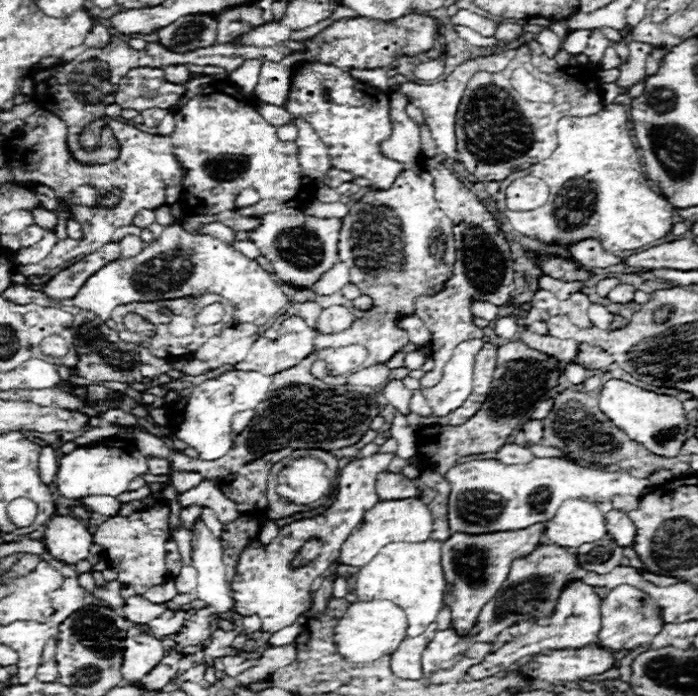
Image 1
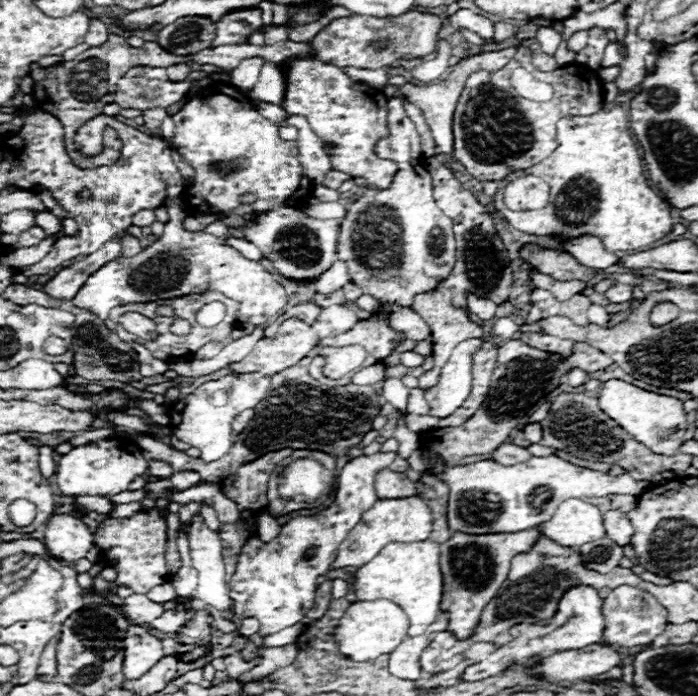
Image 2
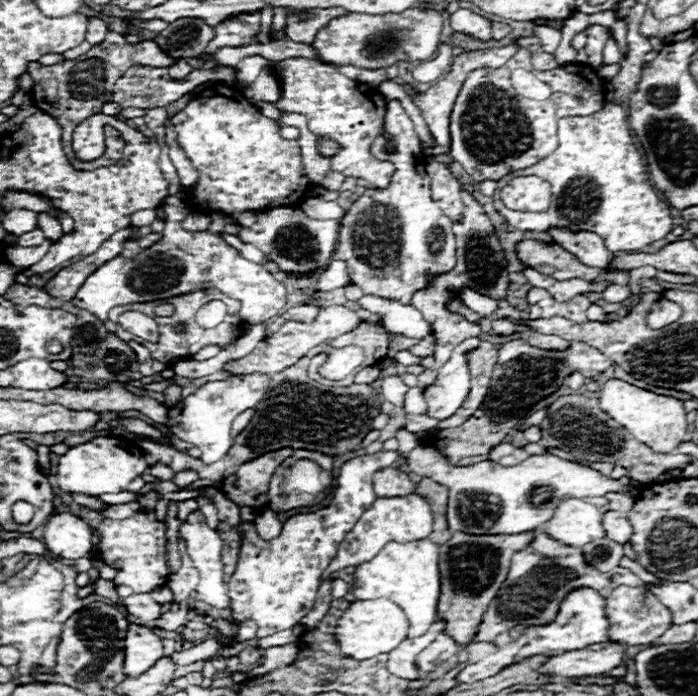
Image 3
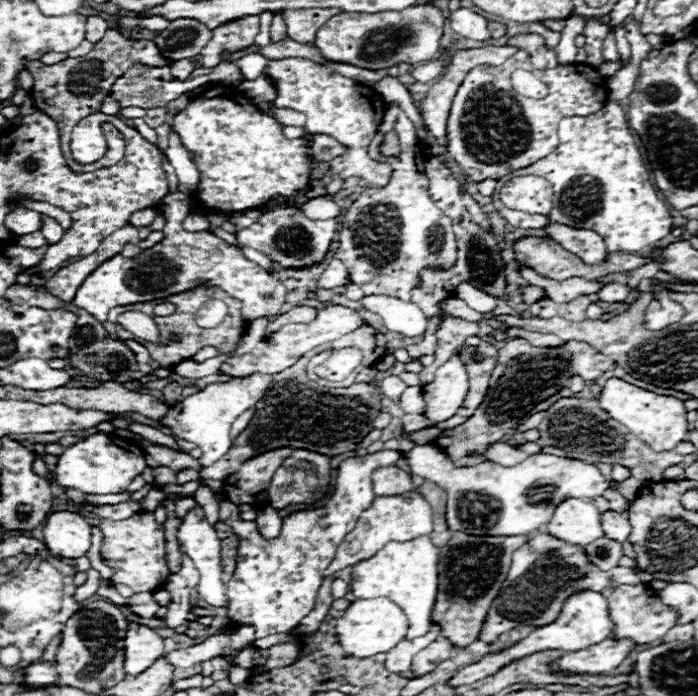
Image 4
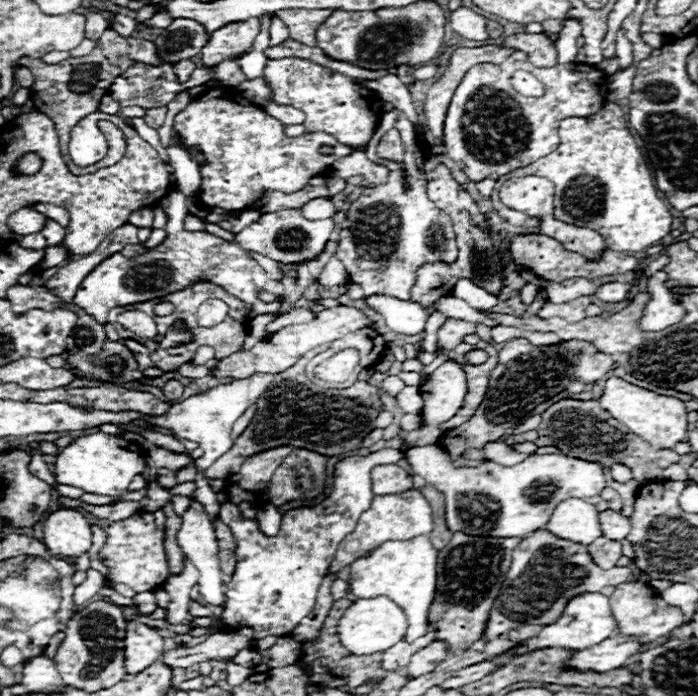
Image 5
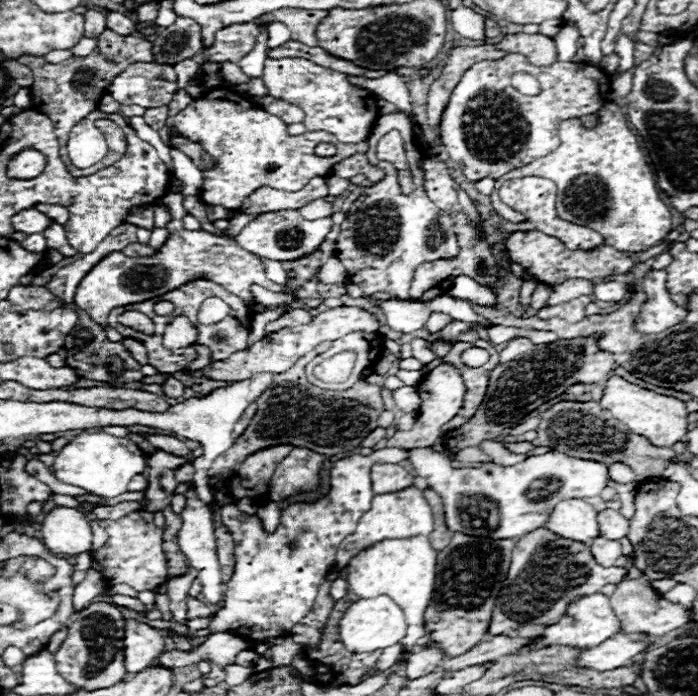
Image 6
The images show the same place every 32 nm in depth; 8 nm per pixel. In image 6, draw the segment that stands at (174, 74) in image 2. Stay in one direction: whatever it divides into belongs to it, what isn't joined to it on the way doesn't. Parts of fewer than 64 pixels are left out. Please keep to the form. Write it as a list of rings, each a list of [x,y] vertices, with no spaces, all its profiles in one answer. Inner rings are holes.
[[[190,58],[190,60],[178,62],[178,64],[174,66],[174,72],[176,72],[176,76],[178,76],[178,86],[184,88],[186,82],[190,82],[190,80],[196,78],[196,74],[200,72],[200,64]]]

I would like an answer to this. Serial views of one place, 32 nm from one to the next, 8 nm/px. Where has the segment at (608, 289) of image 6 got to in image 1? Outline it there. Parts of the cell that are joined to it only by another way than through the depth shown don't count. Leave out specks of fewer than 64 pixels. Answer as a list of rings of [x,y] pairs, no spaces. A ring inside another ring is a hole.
[[[618,284],[616,288],[612,288],[608,292],[608,300],[614,302],[614,304],[628,304],[634,298],[634,290],[636,288],[630,286],[630,284]]]

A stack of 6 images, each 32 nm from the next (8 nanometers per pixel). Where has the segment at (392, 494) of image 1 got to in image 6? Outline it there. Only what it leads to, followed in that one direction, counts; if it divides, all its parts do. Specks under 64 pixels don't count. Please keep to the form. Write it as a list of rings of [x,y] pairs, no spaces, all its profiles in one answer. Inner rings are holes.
[[[374,464],[370,470],[374,482],[374,494],[396,492],[412,484],[412,474],[400,464]]]

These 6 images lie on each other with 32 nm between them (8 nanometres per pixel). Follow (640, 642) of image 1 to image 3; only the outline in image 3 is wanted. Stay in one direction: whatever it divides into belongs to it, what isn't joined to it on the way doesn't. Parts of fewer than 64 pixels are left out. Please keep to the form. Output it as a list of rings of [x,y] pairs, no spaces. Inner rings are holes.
[[[618,586],[612,590],[606,602],[608,602],[608,622],[612,622],[608,638],[612,642],[624,642],[628,646],[652,644],[672,626],[672,612],[644,586]]]

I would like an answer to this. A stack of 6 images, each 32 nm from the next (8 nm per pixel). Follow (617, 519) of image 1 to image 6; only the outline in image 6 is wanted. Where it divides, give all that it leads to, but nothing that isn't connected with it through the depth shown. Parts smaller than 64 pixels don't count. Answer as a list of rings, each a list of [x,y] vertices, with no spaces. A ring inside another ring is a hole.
[[[602,510],[598,512],[598,528],[600,536],[610,538],[610,540],[620,540],[628,534],[628,520],[618,512],[618,510]]]

